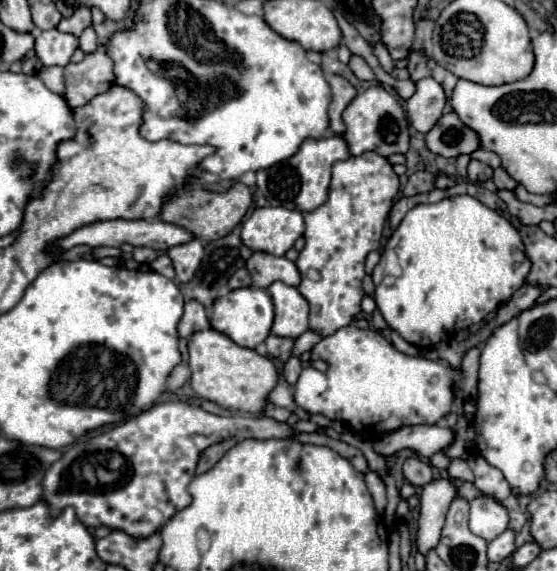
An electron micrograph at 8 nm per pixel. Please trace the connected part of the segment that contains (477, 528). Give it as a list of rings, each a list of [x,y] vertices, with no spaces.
[[[477,496],[471,500],[471,514],[469,514],[469,530],[487,542],[497,538],[509,524],[507,508],[497,502],[493,496]]]

